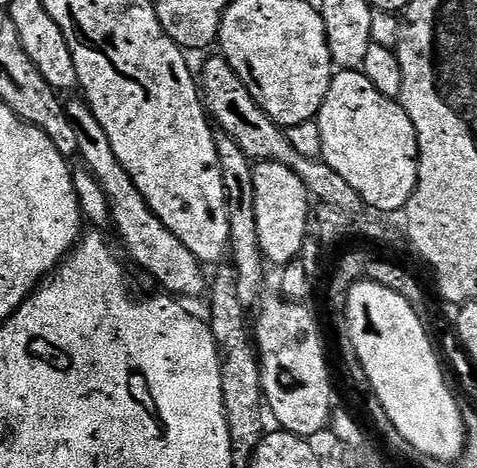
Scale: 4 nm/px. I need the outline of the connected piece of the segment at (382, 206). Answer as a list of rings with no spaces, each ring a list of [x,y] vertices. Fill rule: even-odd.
[[[357,69],[335,72],[328,95],[316,118],[320,127],[321,160],[327,161],[358,193],[359,202],[371,209],[397,214],[405,210],[418,185],[418,136],[412,119],[395,98],[380,95],[376,87]]]

